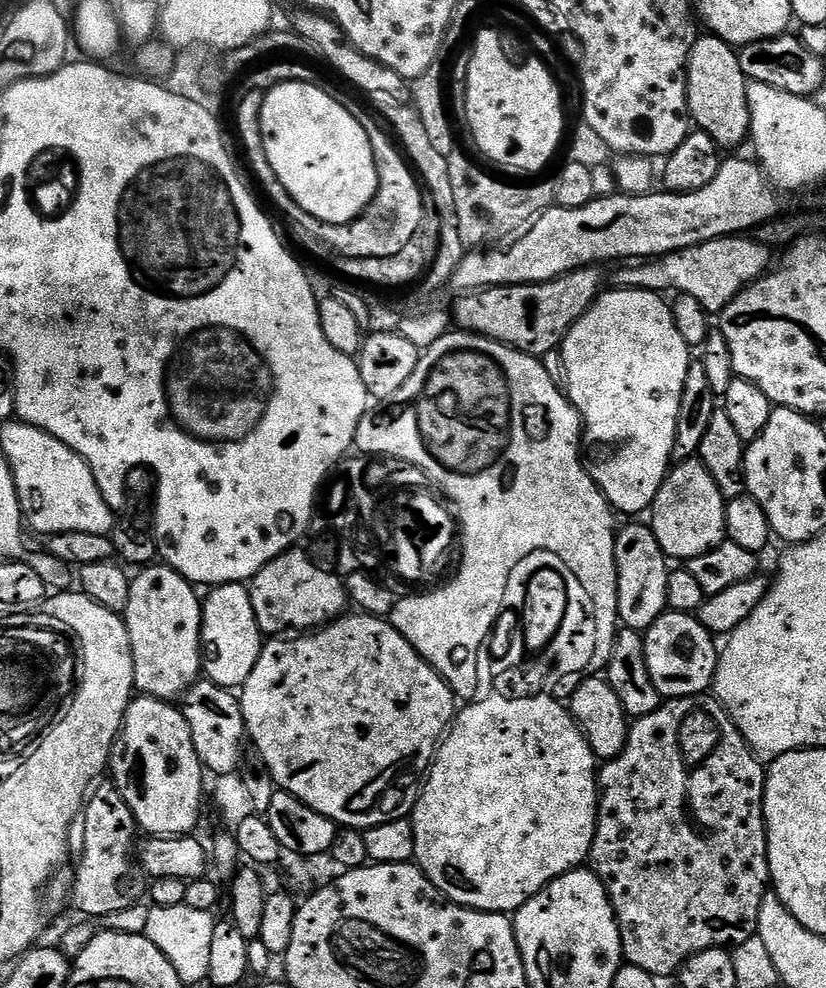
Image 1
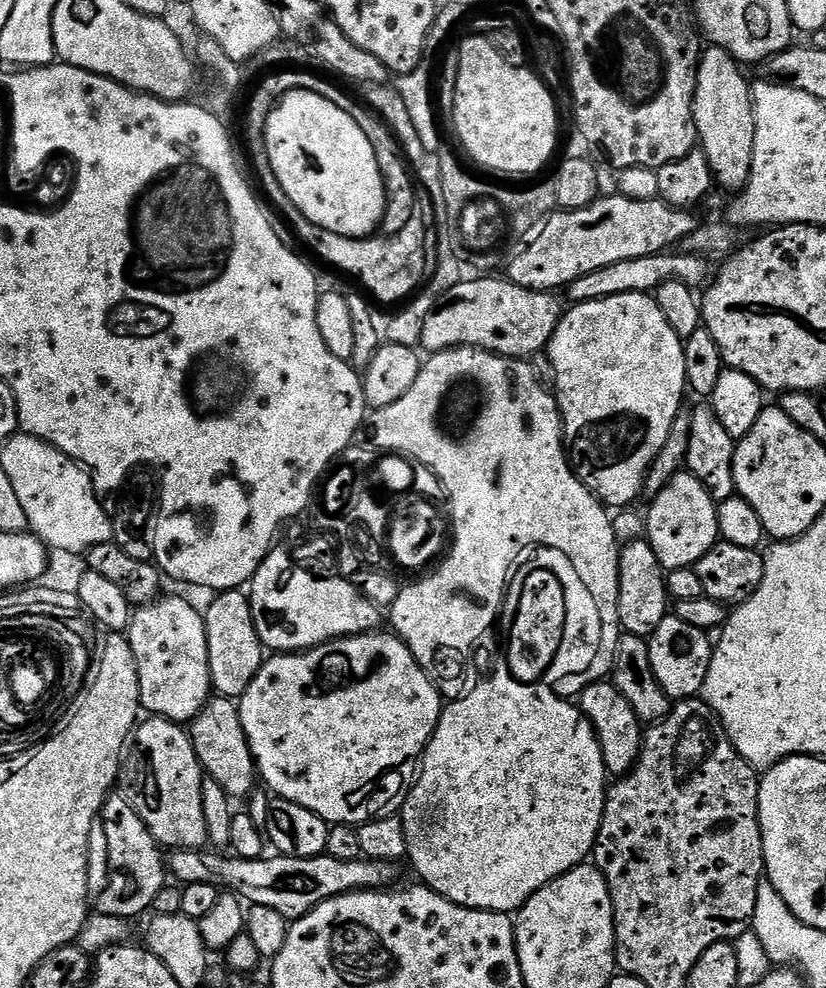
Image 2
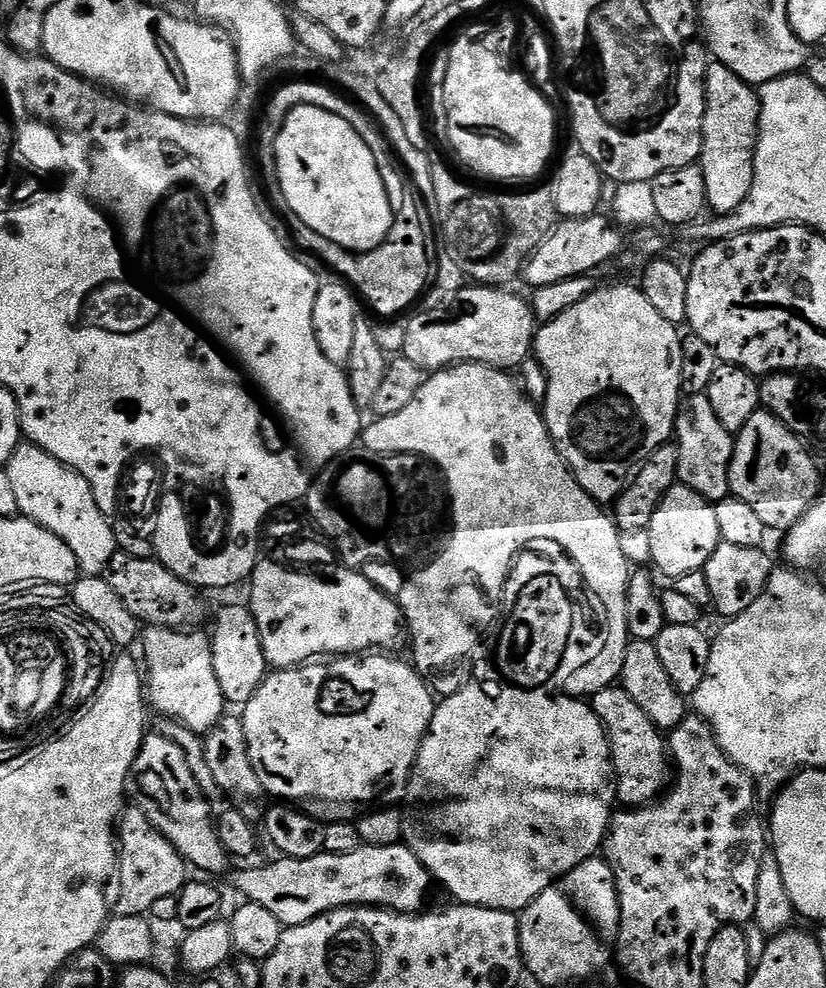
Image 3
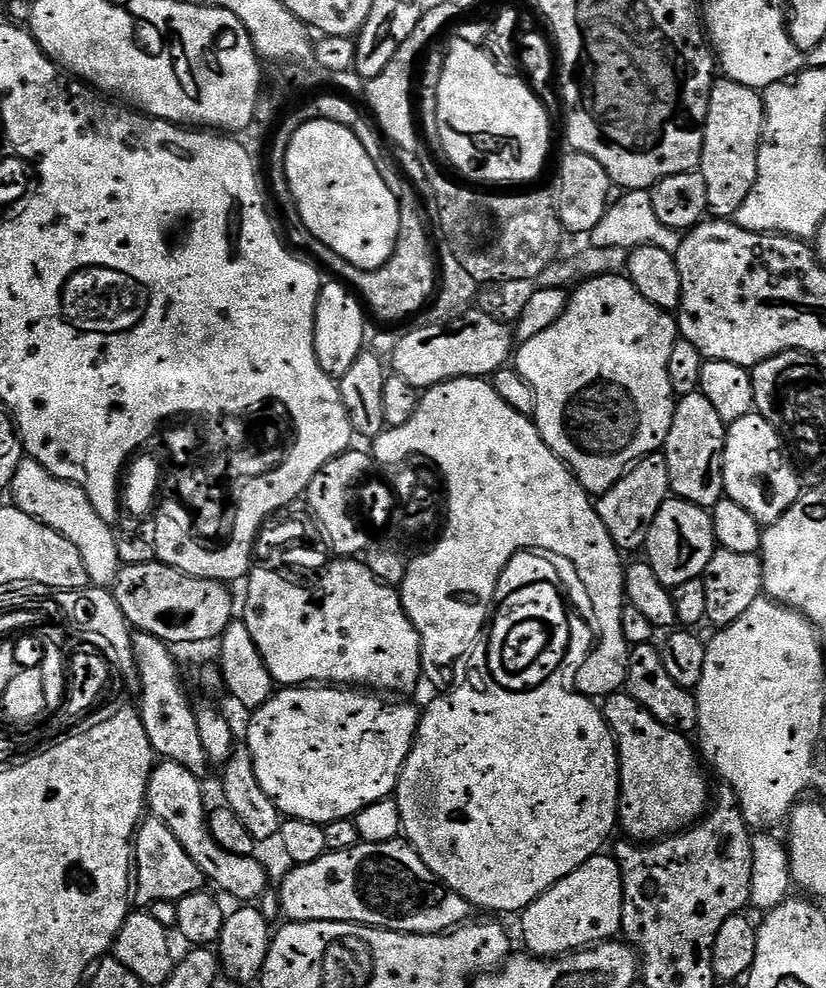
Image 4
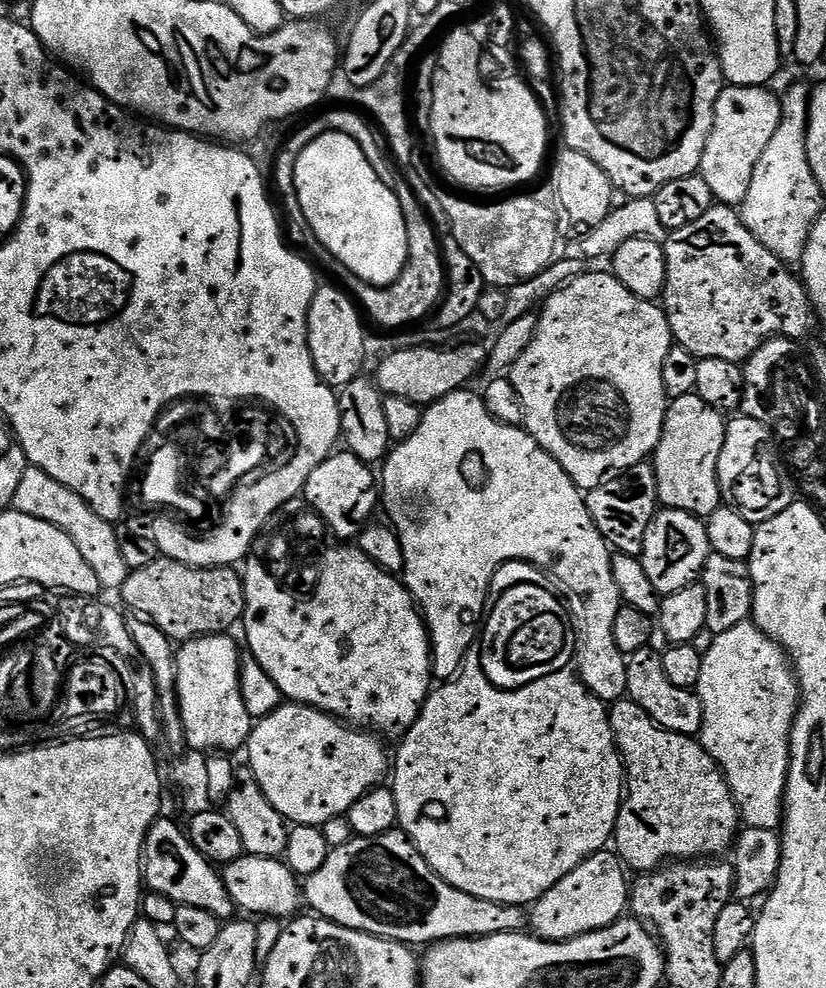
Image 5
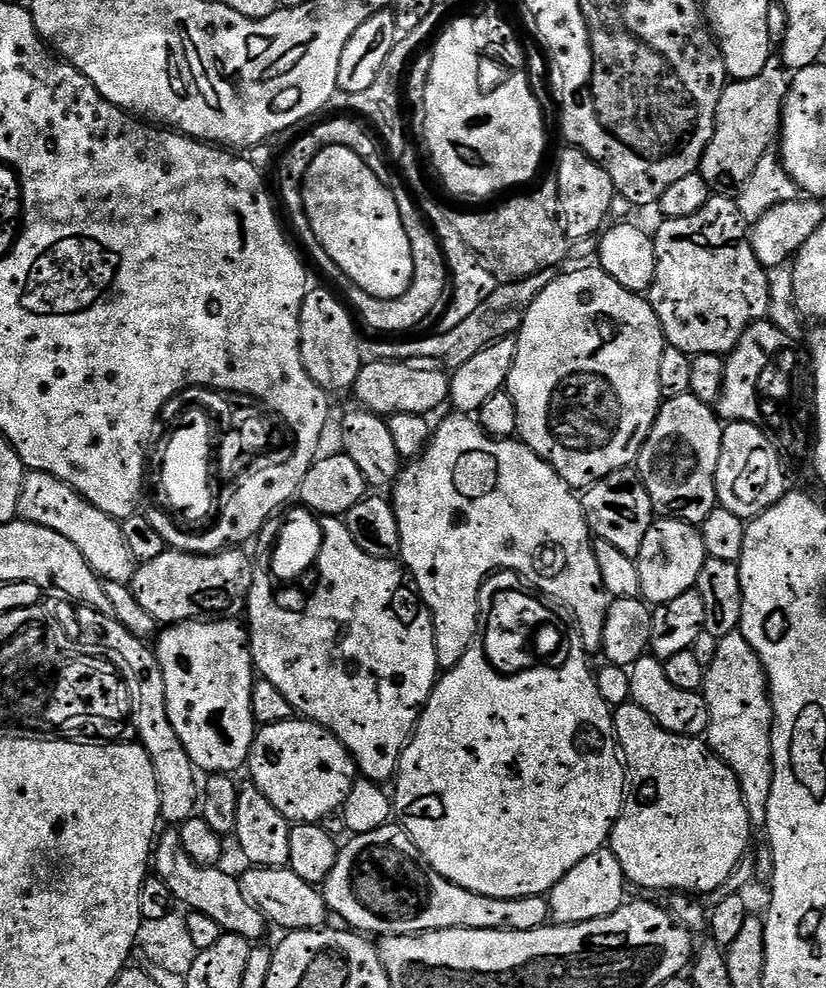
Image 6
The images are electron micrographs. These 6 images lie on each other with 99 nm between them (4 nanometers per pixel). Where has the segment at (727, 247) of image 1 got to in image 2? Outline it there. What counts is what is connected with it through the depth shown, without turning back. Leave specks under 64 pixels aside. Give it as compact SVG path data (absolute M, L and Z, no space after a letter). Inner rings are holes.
M659 252L650 254L646 258L630 258L626 262L614 262L614 266L602 266L602 270L594 270L573 284L569 284L566 295L569 301L583 302L586 300L601 300L618 294L634 294L635 292L655 293L666 282L677 280L694 290L700 290L709 283L709 261L702 255L681 255Z

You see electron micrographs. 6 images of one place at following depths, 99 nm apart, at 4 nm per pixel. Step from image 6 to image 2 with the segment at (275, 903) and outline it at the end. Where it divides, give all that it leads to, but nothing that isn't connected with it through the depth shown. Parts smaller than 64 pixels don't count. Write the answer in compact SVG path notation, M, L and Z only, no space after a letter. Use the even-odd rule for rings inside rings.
M145 719L135 729L130 760L131 756L132 773L128 776L127 795L132 801L132 809L140 815L142 822L146 822L157 844L168 850L203 849L209 843L206 814L202 814L206 773L196 757L191 735L169 720Z

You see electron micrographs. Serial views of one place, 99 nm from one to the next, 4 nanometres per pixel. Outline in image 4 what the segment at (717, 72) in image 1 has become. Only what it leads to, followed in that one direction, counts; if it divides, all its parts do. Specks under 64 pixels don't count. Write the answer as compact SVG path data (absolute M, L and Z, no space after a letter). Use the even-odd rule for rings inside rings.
M727 78L717 79L712 85L708 113L704 123L704 145L700 155L699 172L706 178L706 198L708 210L716 218L735 217L736 211L750 198L750 190L754 190L754 182L758 178L758 150L760 139L764 133L764 97L757 89L740 85Z

